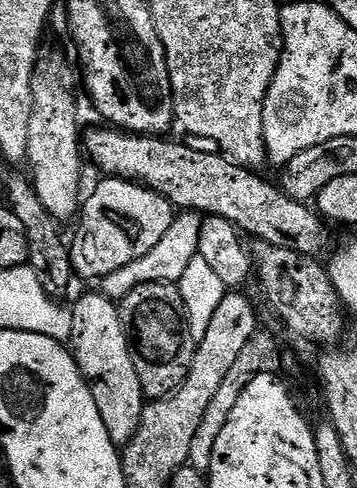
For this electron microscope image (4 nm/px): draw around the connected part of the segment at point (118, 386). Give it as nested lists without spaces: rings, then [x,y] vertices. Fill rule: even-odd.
[[[93,293],[84,295],[71,308],[73,313],[73,333],[70,340],[70,350],[74,366],[80,370],[80,377],[88,385],[88,394],[98,405],[98,413],[102,417],[102,425],[106,425],[106,433],[118,445],[126,445],[138,433],[142,421],[146,396],[142,389],[142,381],[138,381],[138,369],[134,369],[134,361],[128,344],[128,332],[124,322],[120,320],[120,308],[105,295]]]

